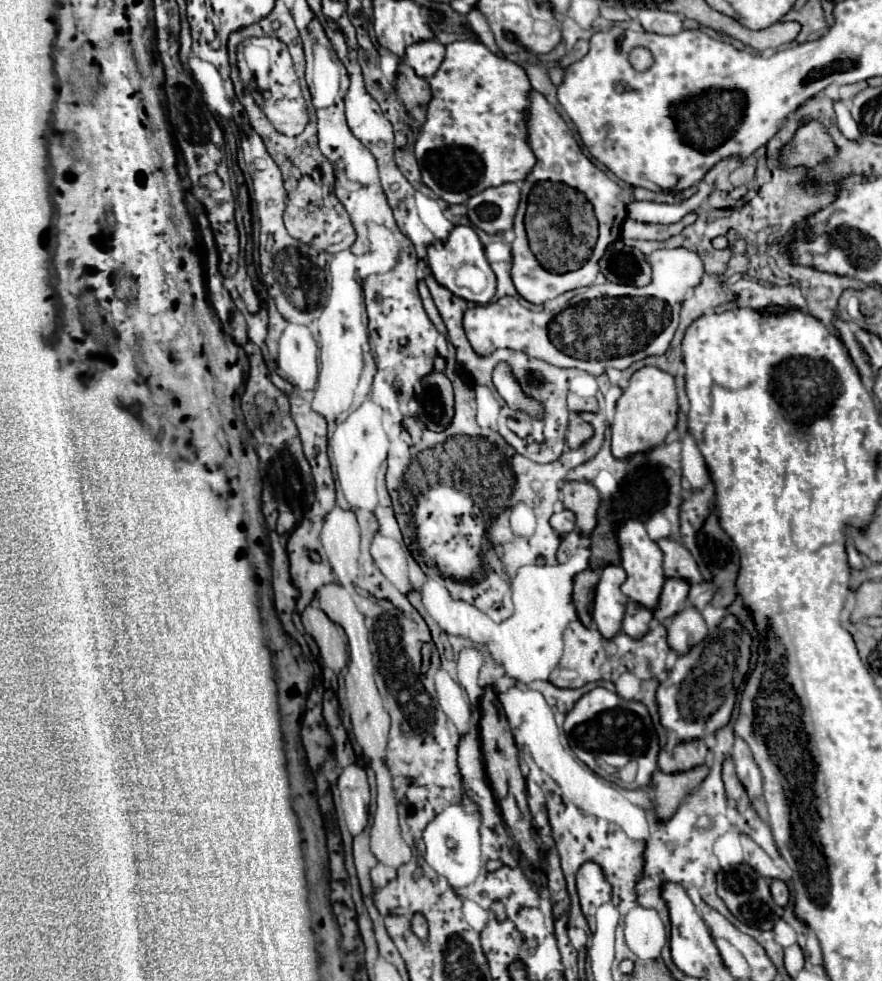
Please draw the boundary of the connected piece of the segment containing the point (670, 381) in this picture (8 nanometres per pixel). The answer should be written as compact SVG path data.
M654 365L638 369L630 377L630 385L622 391L612 419L612 453L618 459L628 459L638 451L648 451L666 441L678 421L678 399L674 377Z

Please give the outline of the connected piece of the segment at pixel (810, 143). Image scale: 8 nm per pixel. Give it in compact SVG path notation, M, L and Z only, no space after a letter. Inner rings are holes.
M812 121L800 127L794 139L782 149L780 163L814 167L816 163L821 163L834 153L836 153L836 145L826 133L826 129L820 123Z

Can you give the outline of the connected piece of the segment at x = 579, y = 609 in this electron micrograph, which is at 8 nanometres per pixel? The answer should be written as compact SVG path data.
M586 569L580 571L574 577L574 593L572 593L572 601L576 607L576 613L580 617L580 621L590 627L592 625L592 603L594 603L594 589L598 583L598 571L594 569Z

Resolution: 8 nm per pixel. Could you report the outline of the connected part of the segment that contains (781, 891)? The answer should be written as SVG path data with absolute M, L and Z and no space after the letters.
M772 881L770 891L772 891L772 897L774 897L774 901L776 901L778 905L784 907L784 905L790 901L790 891L788 891L788 887L786 887L782 881Z

